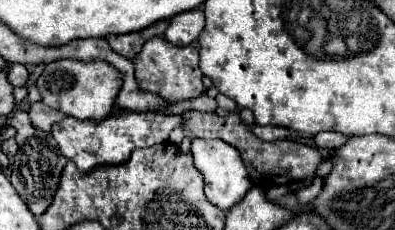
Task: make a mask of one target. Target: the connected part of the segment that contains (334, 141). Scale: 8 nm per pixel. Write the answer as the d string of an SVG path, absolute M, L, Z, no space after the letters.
M319 132L319 134L315 136L315 146L335 150L335 148L339 148L343 142L347 142L349 138L351 138L351 136L337 134L337 132Z

